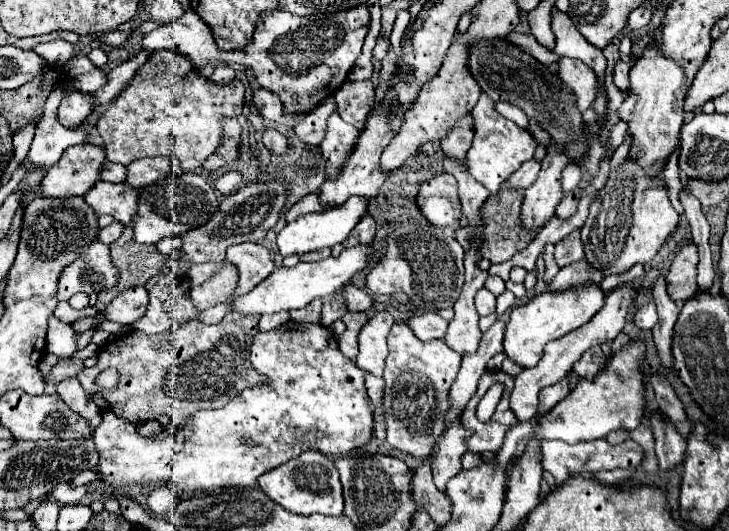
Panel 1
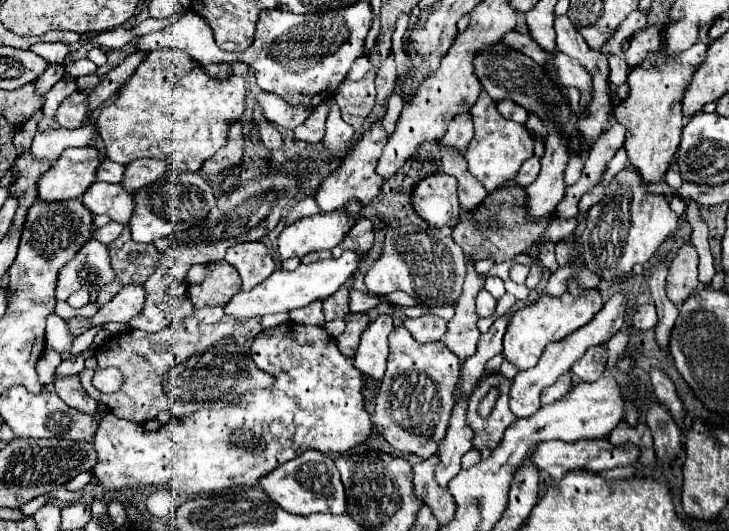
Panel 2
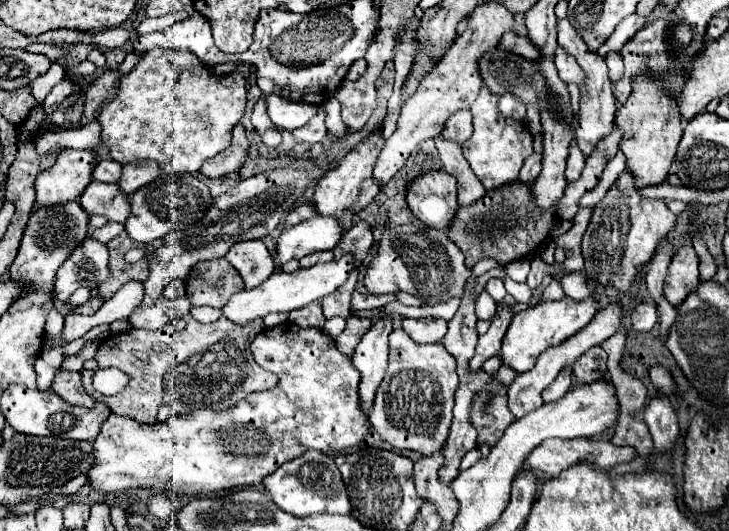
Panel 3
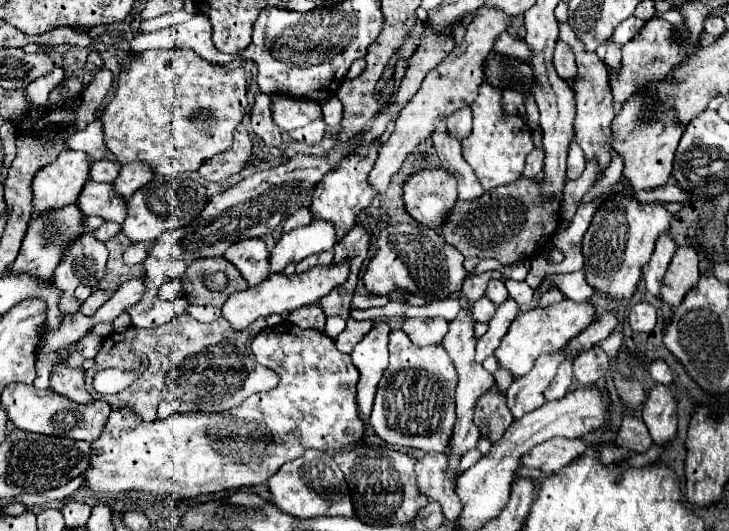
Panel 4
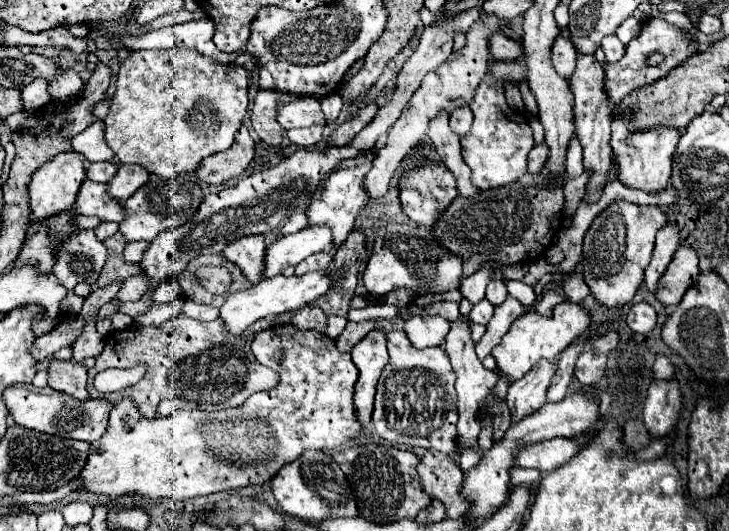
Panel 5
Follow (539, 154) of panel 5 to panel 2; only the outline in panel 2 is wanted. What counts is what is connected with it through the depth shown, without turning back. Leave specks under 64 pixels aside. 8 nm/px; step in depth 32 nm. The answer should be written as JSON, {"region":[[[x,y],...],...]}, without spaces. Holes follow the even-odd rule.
{"region":[[[532,156],[532,158],[528,158],[528,160],[522,164],[520,172],[516,174],[516,178],[514,178],[512,182],[518,184],[518,186],[522,186],[522,188],[526,188],[526,186],[530,186],[530,184],[536,180],[538,172],[540,172],[540,158],[538,158],[538,156]]]}

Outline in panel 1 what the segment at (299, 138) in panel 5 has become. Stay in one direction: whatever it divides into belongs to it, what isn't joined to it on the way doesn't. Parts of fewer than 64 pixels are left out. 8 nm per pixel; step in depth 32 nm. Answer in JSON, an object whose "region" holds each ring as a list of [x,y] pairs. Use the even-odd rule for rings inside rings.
{"region":[[[326,98],[320,102],[320,108],[314,108],[312,114],[306,114],[306,118],[294,128],[294,134],[310,146],[318,146],[326,134],[326,120],[332,114],[332,108],[336,108],[334,98]]]}

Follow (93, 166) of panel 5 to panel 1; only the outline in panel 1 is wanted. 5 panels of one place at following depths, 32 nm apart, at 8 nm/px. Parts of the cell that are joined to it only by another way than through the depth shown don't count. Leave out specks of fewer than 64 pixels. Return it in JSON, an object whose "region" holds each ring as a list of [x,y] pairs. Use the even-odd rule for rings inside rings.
{"region":[[[104,162],[102,170],[100,170],[100,180],[106,182],[124,182],[126,178],[126,166],[122,164],[114,164],[114,162]]]}

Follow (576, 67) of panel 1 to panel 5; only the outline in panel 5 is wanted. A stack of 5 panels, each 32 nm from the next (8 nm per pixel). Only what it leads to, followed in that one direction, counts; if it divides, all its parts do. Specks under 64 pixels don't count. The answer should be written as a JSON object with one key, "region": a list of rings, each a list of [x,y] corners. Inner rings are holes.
{"region":[[[556,36],[556,42],[552,44],[552,66],[558,74],[564,74],[564,78],[572,76],[572,70],[576,66],[576,50],[570,46],[570,40],[564,36]]]}

